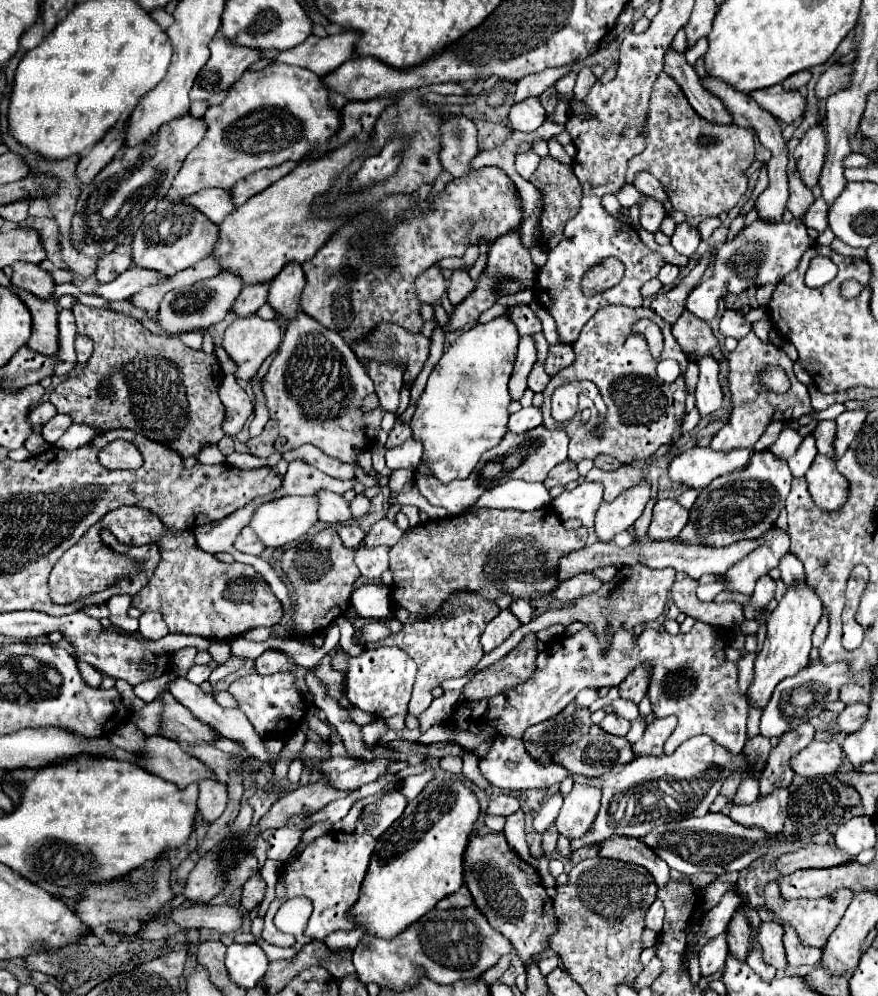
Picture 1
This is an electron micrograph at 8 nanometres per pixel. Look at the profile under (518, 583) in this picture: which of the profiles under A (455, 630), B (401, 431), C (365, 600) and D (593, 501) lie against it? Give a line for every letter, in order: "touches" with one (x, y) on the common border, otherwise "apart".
A: touches (457, 593)
B: apart
C: touches (390, 598)
D: touches (555, 512)

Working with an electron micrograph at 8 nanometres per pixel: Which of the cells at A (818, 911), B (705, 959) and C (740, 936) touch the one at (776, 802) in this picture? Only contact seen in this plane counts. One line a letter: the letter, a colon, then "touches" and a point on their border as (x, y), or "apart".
A: apart
B: apart
C: apart

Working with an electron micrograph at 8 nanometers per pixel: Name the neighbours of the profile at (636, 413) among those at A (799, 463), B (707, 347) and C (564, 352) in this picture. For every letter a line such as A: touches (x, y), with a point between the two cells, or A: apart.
A: apart
B: touches (678, 345)
C: touches (569, 364)

